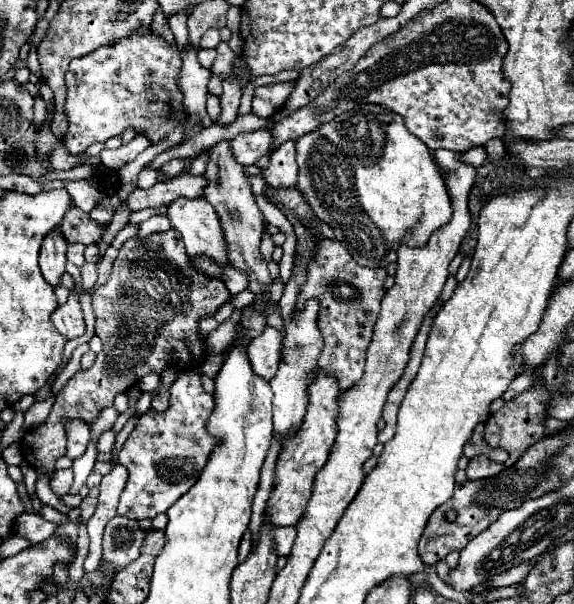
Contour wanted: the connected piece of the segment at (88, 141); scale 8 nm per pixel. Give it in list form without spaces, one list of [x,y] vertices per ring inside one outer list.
[[[137,28],[137,30],[133,30],[129,36],[121,38],[121,40],[119,40],[117,44],[113,44],[113,46],[101,46],[101,48],[97,48],[95,52],[87,54],[87,56],[75,58],[75,60],[69,64],[67,74],[65,74],[65,82],[67,82],[65,114],[67,114],[67,120],[69,120],[69,128],[67,128],[65,136],[63,136],[63,146],[69,150],[69,154],[81,154],[81,152],[85,152],[85,150],[87,150],[91,144],[95,144],[95,142],[107,142],[111,136],[121,136],[127,128],[137,130],[137,134],[145,136],[153,146],[155,146],[155,144],[159,144],[163,138],[167,138],[175,128],[181,128],[181,130],[185,132],[185,138],[183,138],[183,140],[189,140],[189,136],[199,134],[199,132],[203,130],[203,126],[201,126],[201,124],[193,124],[191,128],[189,128],[189,126],[185,126],[185,124],[187,124],[187,116],[189,116],[189,114],[187,114],[185,104],[183,104],[183,92],[179,90],[179,84],[177,84],[179,74],[181,74],[181,54],[183,54],[183,52],[179,50],[179,46],[177,46],[177,44],[169,44],[163,36],[159,36],[157,32],[153,32],[153,28]]]

